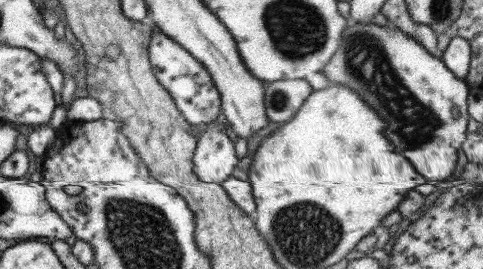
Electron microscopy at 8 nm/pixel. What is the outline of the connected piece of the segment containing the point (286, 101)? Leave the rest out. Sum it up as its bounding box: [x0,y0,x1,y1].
[265,79,313,124]

